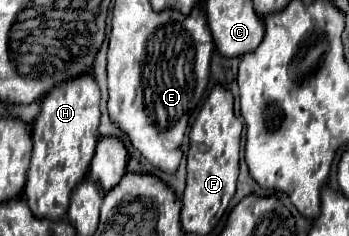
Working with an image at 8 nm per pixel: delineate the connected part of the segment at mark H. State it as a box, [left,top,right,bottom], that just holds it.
[23,73,99,219]

